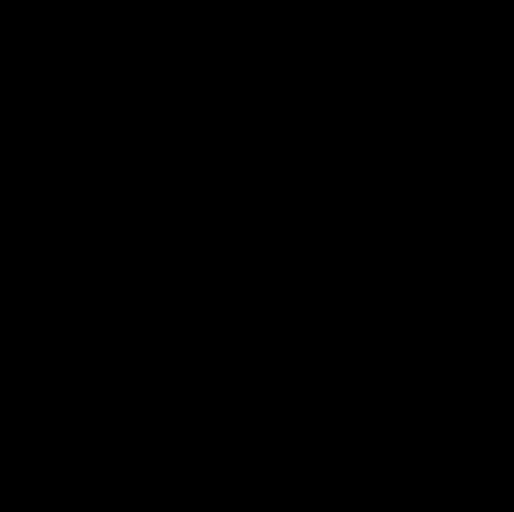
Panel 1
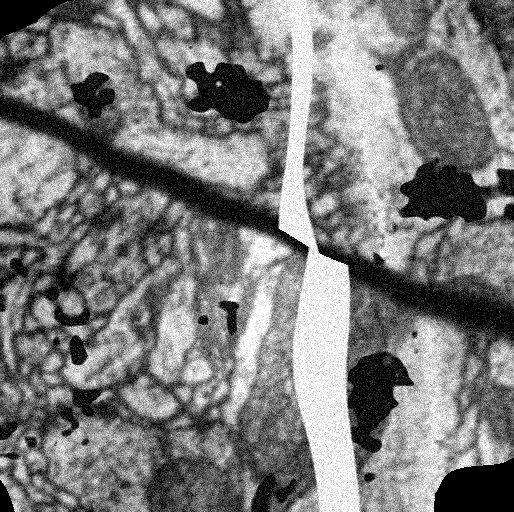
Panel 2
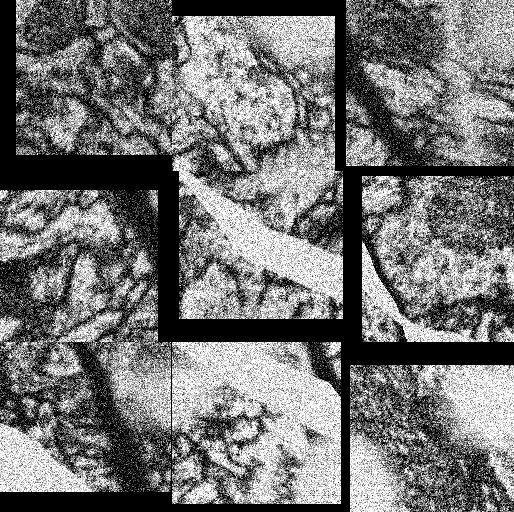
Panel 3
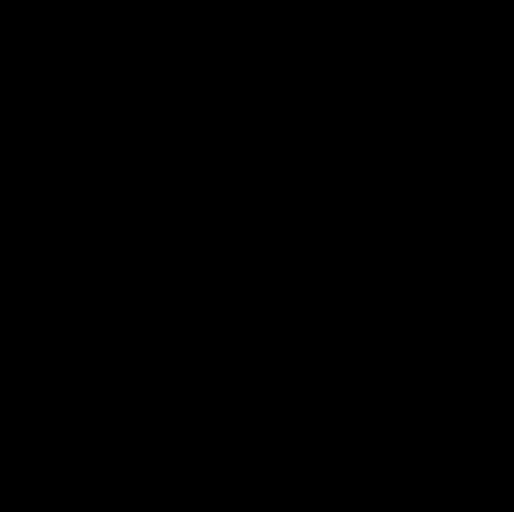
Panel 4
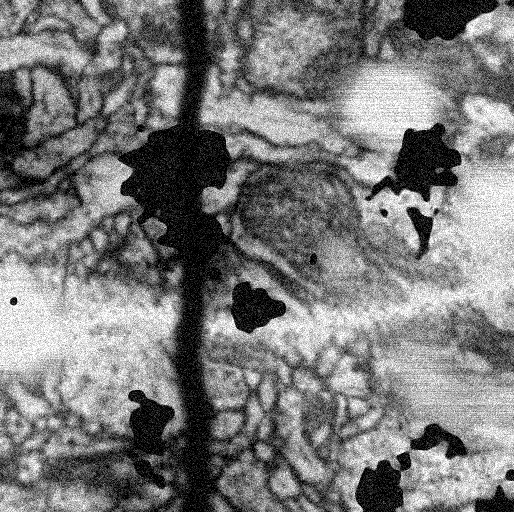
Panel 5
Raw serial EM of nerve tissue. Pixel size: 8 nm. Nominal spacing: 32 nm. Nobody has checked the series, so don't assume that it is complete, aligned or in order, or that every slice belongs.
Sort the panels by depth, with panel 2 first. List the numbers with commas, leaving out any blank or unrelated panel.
2, 3, 5

